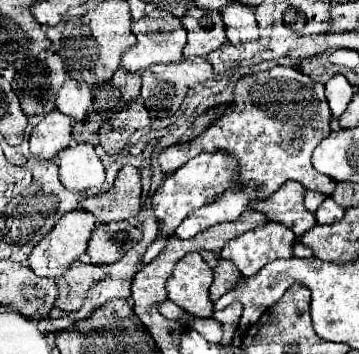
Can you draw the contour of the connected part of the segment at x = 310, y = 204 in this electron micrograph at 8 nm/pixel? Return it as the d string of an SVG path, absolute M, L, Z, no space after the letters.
M305 190L305 208L309 210L309 212L315 212L317 208L319 208L319 204L323 202L323 194L319 194L319 192L311 192L311 190Z

